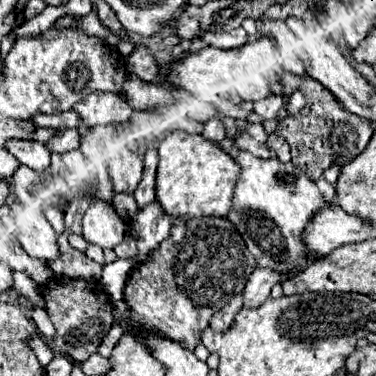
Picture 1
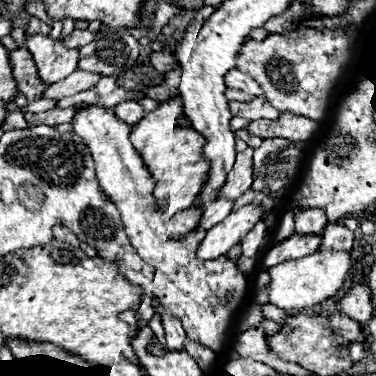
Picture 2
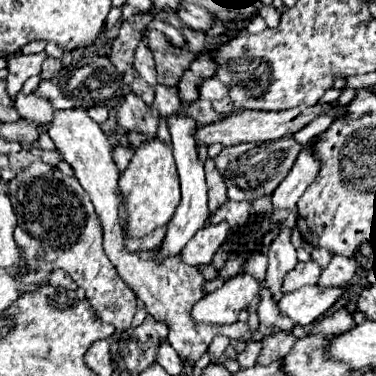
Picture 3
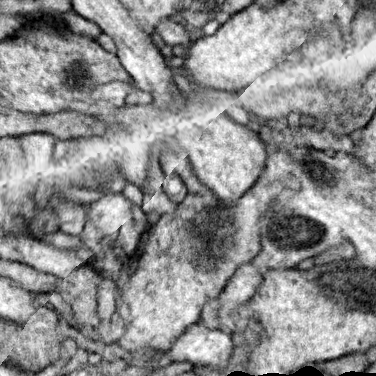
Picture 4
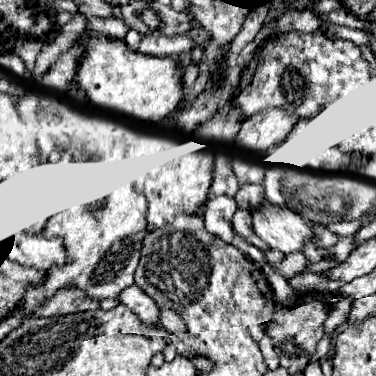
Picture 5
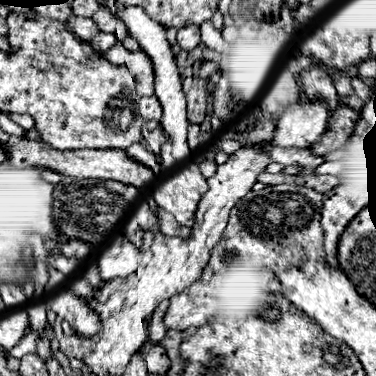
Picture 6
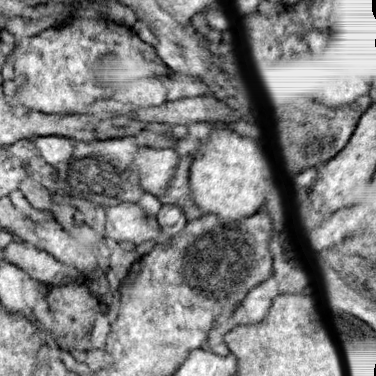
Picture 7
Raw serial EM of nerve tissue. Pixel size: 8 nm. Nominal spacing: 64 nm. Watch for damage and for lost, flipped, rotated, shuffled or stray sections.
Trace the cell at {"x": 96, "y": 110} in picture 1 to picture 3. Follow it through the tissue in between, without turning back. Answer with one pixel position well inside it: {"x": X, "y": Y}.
{"x": 214, "y": 89}

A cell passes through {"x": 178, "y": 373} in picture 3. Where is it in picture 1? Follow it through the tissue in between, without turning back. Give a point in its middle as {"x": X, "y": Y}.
{"x": 258, "y": 288}

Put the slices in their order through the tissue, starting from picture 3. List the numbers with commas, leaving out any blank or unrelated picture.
3, 6, 2, 4, 7, 5, 1

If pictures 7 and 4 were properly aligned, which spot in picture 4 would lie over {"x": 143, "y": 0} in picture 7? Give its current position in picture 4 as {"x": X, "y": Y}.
{"x": 107, "y": 14}

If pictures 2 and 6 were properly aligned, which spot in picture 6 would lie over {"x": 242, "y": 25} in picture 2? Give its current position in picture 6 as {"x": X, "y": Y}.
{"x": 143, "y": 46}

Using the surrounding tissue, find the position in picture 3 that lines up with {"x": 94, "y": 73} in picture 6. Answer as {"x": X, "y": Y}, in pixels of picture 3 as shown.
{"x": 290, "y": 40}

